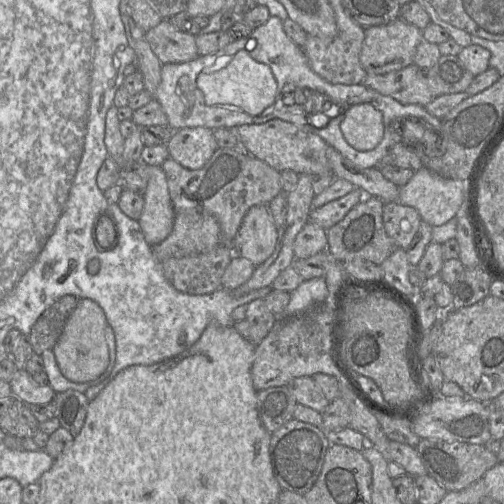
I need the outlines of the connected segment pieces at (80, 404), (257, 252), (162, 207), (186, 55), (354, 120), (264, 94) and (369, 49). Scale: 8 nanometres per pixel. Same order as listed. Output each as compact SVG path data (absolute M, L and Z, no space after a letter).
M67 390L56 393L51 402L55 406L55 414L61 426L67 429L74 437L77 436L85 423L89 401L84 393L76 390Z
M268 205L252 206L242 219L234 239L234 254L251 261L256 267L275 250L278 229Z
M139 162L132 168L136 168L147 179L143 210L138 222L146 242L154 246L169 236L175 219L166 174L161 165Z
M163 19L157 26L145 32L152 51L162 64L184 63L198 56L195 35L187 34Z
M372 104L350 106L343 114L341 132L354 149L369 151L381 142L385 132L384 118Z
M248 51L238 52L227 66L203 72L197 77L197 86L203 92L209 106L231 107L249 115L260 115L273 105L277 96L277 82L271 68L254 60Z
M401 18L392 23L365 29L360 63L366 75L381 75L401 70L414 63L414 55L423 40L422 30Z

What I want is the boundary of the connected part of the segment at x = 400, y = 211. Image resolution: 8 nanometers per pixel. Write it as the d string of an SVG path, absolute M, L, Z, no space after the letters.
M399 202L384 203L383 225L396 248L406 250L417 233L422 218L412 206Z

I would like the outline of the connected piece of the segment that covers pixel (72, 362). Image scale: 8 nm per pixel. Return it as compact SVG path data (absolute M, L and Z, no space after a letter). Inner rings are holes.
M87 298L79 299L53 347L53 353L62 374L72 382L84 383L97 379L100 383L110 376L116 360L116 342L113 329L98 303Z

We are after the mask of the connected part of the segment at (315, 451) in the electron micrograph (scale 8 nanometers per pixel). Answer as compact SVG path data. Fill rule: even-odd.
M291 419L271 434L269 453L273 474L282 490L304 495L318 479L329 441L322 427Z

